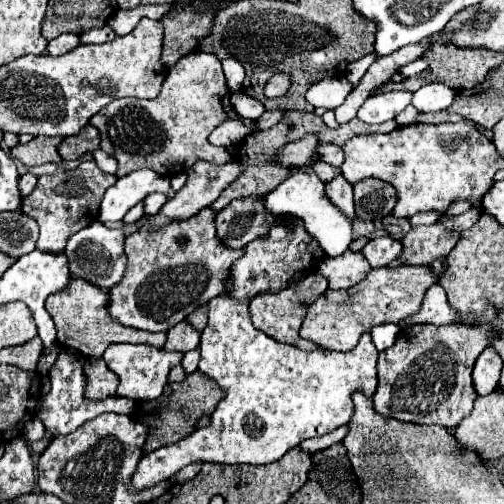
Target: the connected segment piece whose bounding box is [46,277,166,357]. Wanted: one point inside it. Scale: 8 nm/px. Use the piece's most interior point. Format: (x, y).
(82, 322)

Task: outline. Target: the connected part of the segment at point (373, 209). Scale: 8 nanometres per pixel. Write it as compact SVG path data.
M362 179L354 183L356 217L362 221L376 221L392 215L396 205L396 189L380 179Z

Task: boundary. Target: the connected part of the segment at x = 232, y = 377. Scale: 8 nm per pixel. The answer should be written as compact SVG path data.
M218 295L208 303L208 325L202 331L200 351L202 351L202 357L200 357L198 371L214 379L226 395L216 405L216 411L212 413L212 423L208 427L194 431L192 435L188 435L178 443L146 453L140 459L130 479L132 491L142 491L146 487L154 487L162 481L168 481L184 465L194 461L252 463L252 465L278 461L288 449L296 447L302 439L320 437L340 425L346 425L354 415L352 393L362 391L366 397L372 397L378 385L378 375L376 375L378 349L374 347L370 333L362 335L360 343L346 353L330 351L322 347L316 347L312 351L302 351L296 345L280 343L268 337L266 333L258 331L252 325L248 315L248 301L234 301L232 297L226 297L226 295Z

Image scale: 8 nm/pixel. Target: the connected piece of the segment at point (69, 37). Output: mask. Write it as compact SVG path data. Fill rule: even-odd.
M62 33L62 35L58 35L56 39L48 41L46 53L48 53L48 55L58 57L58 55L64 55L64 53L72 51L72 49L74 49L74 47L78 47L78 45L80 45L78 35L74 35L74 33Z

